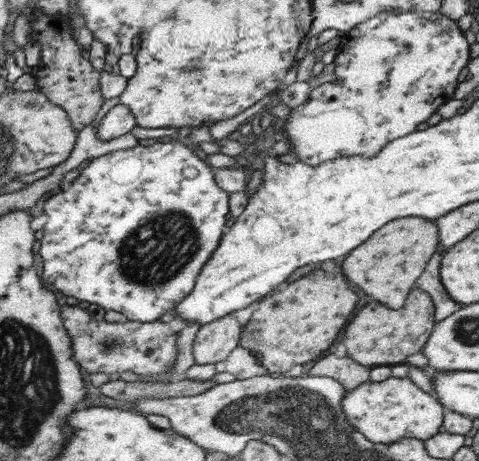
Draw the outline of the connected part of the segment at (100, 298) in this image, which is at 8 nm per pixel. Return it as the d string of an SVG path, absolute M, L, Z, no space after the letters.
M192 127L179 129L177 135L173 135L171 142L155 143L152 146L137 146L131 150L121 150L93 159L74 179L71 188L61 190L53 195L44 206L44 213L48 216L47 224L43 230L39 254L43 262L42 277L45 282L53 287L61 295L72 296L77 300L88 301L105 310L116 310L127 316L129 321L153 322L159 320L165 312L174 310L176 305L183 302L189 294L196 289L197 277L208 264L221 244L226 234L227 216L229 216L229 200L231 193L215 182L215 174L211 170L211 164L205 164L199 156L193 152L193 143L189 140Z

